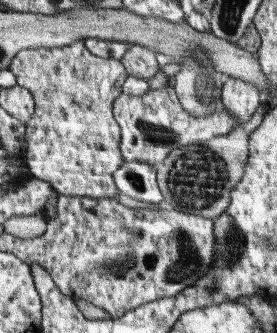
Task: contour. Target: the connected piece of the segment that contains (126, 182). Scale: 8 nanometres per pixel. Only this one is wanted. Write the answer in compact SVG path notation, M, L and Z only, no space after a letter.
M124 161L114 173L120 193L138 201L165 204L165 194L157 180L158 168L149 162Z

